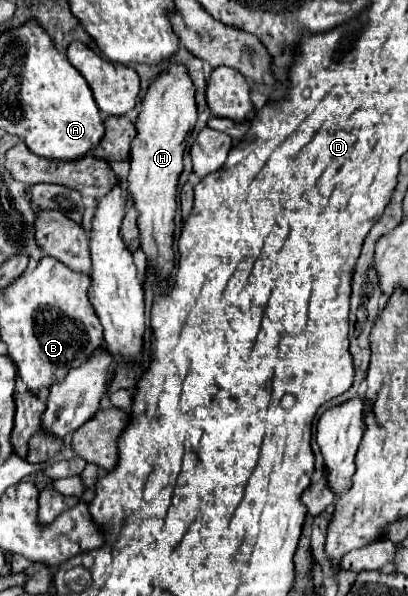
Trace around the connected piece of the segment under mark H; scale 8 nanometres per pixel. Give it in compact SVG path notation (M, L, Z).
M169 64L155 76L147 88L139 116L135 120L137 136L131 142L131 168L129 168L129 194L133 206L139 210L141 250L147 254L149 264L167 278L173 270L173 218L177 206L177 182L183 170L185 140L189 138L197 120L195 86L183 64Z

